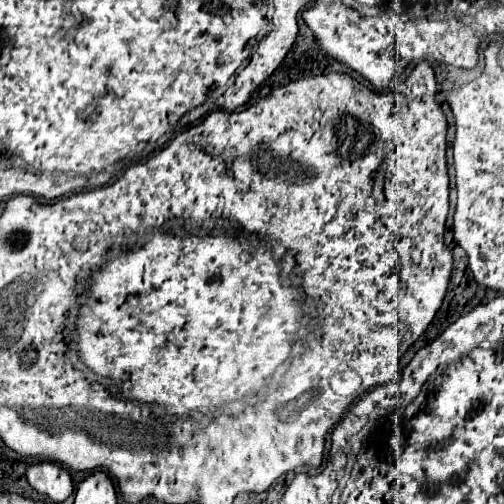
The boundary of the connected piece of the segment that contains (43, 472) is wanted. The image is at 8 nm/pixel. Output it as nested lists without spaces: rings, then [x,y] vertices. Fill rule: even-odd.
[[[40,462],[28,466],[26,478],[38,494],[48,496],[52,502],[64,502],[74,492],[72,476],[56,462]]]

